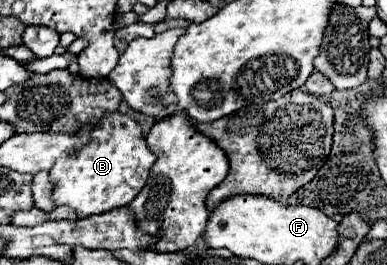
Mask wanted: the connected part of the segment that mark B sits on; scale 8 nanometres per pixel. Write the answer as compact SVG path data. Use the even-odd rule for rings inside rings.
M119 112L103 114L103 118L93 126L93 138L89 138L89 142L81 150L77 150L77 154L65 154L65 158L59 158L59 162L49 170L51 180L55 184L53 202L57 206L65 204L69 208L75 208L79 218L103 214L117 206L127 206L145 186L155 158L157 156L145 144L141 126L133 118L129 118L127 114L119 114Z

